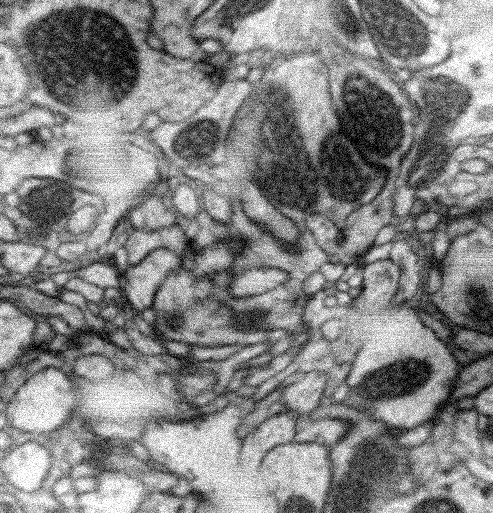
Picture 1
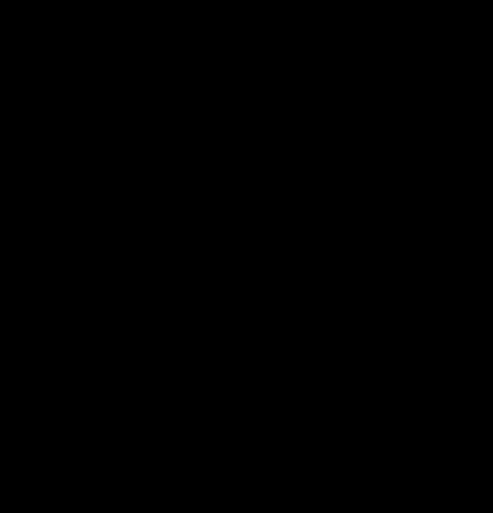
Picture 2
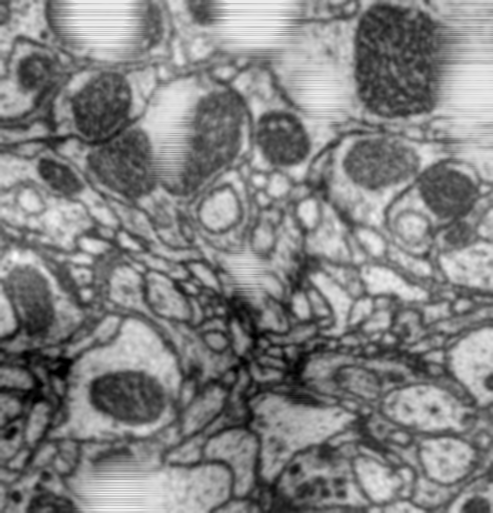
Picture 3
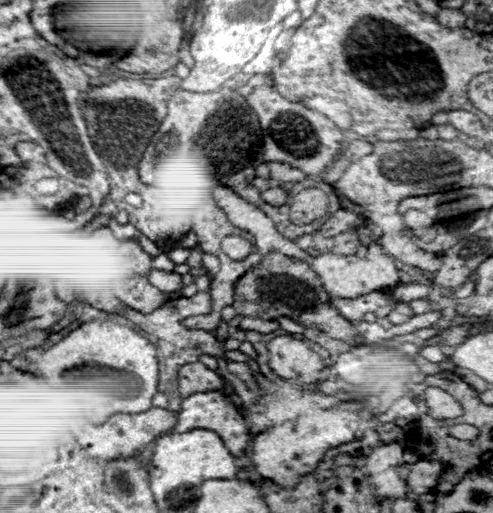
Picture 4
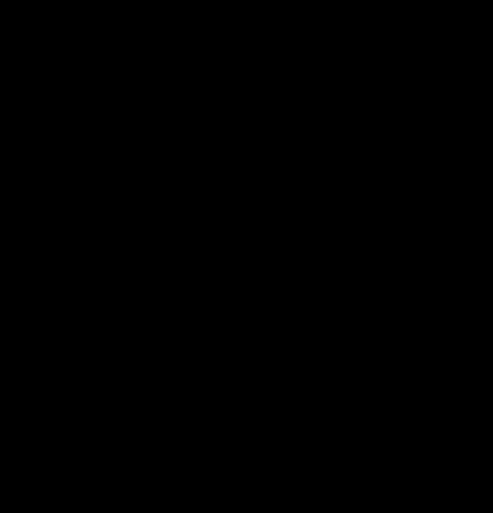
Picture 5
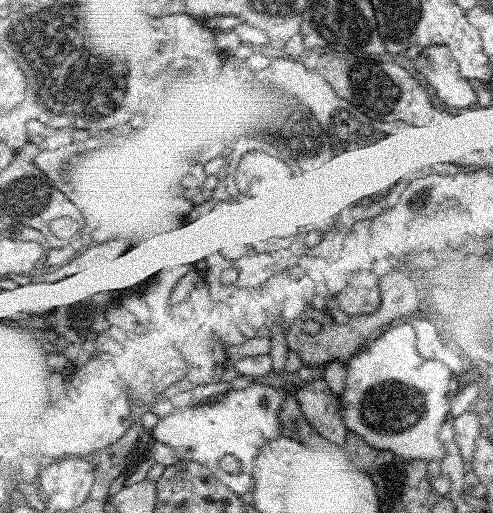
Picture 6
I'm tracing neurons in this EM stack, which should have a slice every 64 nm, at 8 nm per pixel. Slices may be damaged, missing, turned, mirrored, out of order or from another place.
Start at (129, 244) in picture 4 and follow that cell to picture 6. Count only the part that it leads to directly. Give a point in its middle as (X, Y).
(363, 297)

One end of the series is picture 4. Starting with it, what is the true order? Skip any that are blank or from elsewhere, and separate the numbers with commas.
4, 1, 3, 6

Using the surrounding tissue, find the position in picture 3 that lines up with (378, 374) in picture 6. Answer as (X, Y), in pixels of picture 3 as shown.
(154, 368)

